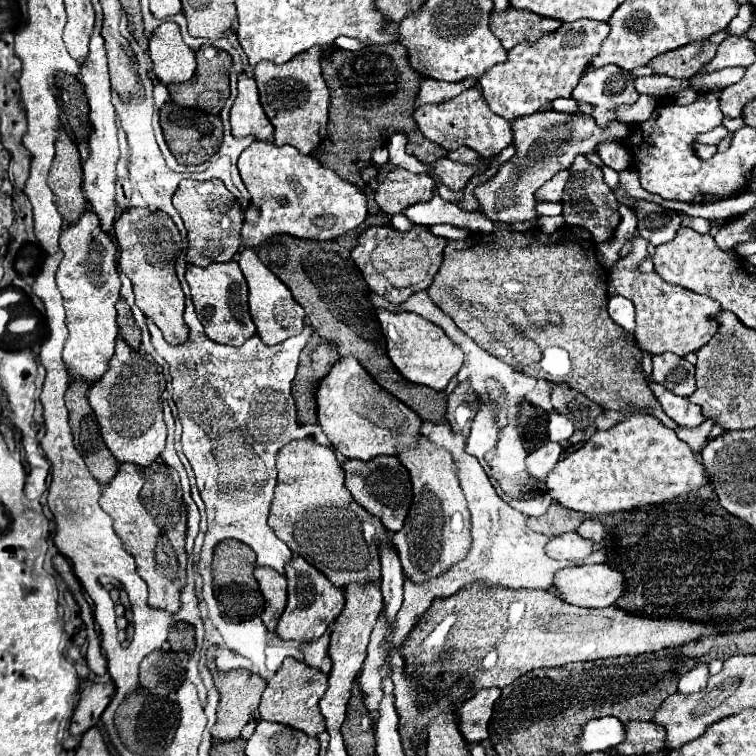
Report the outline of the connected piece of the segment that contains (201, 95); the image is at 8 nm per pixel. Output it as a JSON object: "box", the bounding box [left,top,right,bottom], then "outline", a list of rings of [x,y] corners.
{"box":[168,45,232,113],"outline":[[[202,45],[198,51],[196,51],[196,61],[198,61],[198,67],[196,67],[196,73],[194,73],[194,81],[186,81],[182,85],[168,85],[168,91],[170,91],[170,97],[178,103],[178,105],[184,105],[184,107],[192,107],[192,109],[200,109],[200,111],[208,111],[208,113],[220,113],[220,109],[224,107],[224,101],[228,99],[230,95],[230,81],[228,81],[228,75],[230,75],[230,67],[232,67],[232,59],[226,51],[222,49],[216,49],[212,45]]]}

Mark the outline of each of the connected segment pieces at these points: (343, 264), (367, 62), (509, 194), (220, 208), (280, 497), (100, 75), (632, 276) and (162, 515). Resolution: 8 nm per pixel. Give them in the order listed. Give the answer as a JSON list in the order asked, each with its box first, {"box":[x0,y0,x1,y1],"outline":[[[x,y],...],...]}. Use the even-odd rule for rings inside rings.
[{"box":[256,227,446,423],"outline":[[[364,227],[354,229],[332,241],[310,241],[292,235],[274,235],[272,239],[266,239],[260,247],[256,247],[256,253],[266,263],[266,267],[286,283],[294,299],[304,307],[306,325],[310,325],[320,337],[332,343],[338,349],[340,357],[356,357],[380,387],[398,397],[404,405],[412,407],[412,411],[416,411],[422,421],[446,423],[446,391],[436,391],[406,381],[396,371],[396,367],[392,367],[386,355],[386,341],[380,331],[374,305],[368,297],[368,285],[364,283],[360,269],[350,257],[350,249],[356,245],[358,233],[362,229]]]},{"box":[318,43,446,215],"outline":[[[400,43],[372,45],[370,49],[356,51],[356,53],[332,49],[322,57],[322,75],[330,89],[330,119],[328,119],[328,135],[322,141],[318,161],[322,161],[328,169],[338,173],[342,179],[364,189],[364,195],[368,197],[368,212],[372,215],[377,214],[380,207],[374,201],[374,191],[370,191],[367,184],[379,173],[376,167],[368,167],[374,147],[384,145],[394,131],[404,131],[408,135],[408,153],[420,159],[422,163],[434,163],[446,155],[444,147],[428,141],[422,135],[422,131],[418,129],[412,117],[414,97],[420,89],[422,75],[416,75],[416,71],[412,71],[408,63],[408,51],[404,51]],[[372,107],[380,107],[378,113],[374,113],[374,119],[378,121],[374,121],[374,125],[368,125],[368,127],[360,127],[360,125],[354,127],[352,119],[360,117],[364,111],[370,111]]]},{"box":[476,111,630,223],"outline":[[[538,111],[530,117],[520,117],[512,123],[512,143],[518,149],[516,155],[504,163],[494,179],[476,187],[476,197],[482,205],[484,215],[492,221],[516,223],[526,219],[538,219],[534,213],[534,193],[560,169],[568,169],[576,155],[596,153],[596,145],[604,141],[622,141],[630,135],[630,129],[620,123],[612,123],[600,129],[592,115],[568,115],[558,111]]]},{"box":[174,179,244,267],"outline":[[[220,179],[210,181],[180,181],[174,193],[174,207],[178,209],[186,231],[188,231],[188,255],[190,265],[208,267],[212,263],[226,263],[240,251],[240,227],[244,223],[244,213],[236,197],[224,187]]]},{"box":[268,437,388,587],"outline":[[[314,437],[308,439],[296,439],[288,445],[284,445],[278,451],[276,457],[276,469],[278,469],[278,483],[274,491],[274,499],[270,505],[270,517],[268,525],[272,531],[290,547],[294,555],[300,555],[308,559],[318,571],[322,571],[336,587],[346,587],[348,583],[368,583],[380,579],[380,557],[378,557],[378,543],[388,541],[388,533],[380,519],[370,515],[364,507],[360,507],[350,491],[344,487],[344,471],[330,447],[324,447],[314,441]],[[366,525],[370,525],[372,535],[368,537]]]},{"box":[80,25,120,233],"outline":[[[102,25],[94,27],[92,39],[90,39],[90,55],[82,63],[80,69],[80,81],[84,85],[88,107],[90,107],[90,125],[92,131],[88,135],[88,159],[82,165],[84,181],[82,191],[84,197],[92,209],[92,213],[98,215],[102,231],[110,233],[114,219],[116,219],[116,161],[120,157],[118,151],[118,139],[116,139],[116,123],[114,123],[114,105],[110,103],[110,79],[108,79],[108,65],[106,65],[106,51],[104,51],[104,39],[100,35]]]},{"box":[608,235,722,357],"outline":[[[636,235],[632,239],[632,253],[622,257],[620,263],[610,271],[608,275],[608,295],[620,295],[634,303],[636,307],[636,341],[640,347],[652,355],[660,353],[676,353],[678,357],[684,357],[686,353],[696,353],[700,347],[704,347],[712,335],[718,331],[718,315],[722,311],[720,303],[714,299],[708,299],[704,295],[692,293],[680,285],[672,285],[664,281],[656,272],[642,273],[638,271],[638,265],[648,257],[648,241]]]},{"box":[100,463,186,613],"outline":[[[122,463],[118,475],[102,489],[100,507],[112,517],[114,531],[124,543],[124,549],[134,557],[138,575],[148,585],[148,605],[152,609],[164,609],[168,613],[178,613],[180,609],[180,593],[186,583],[186,505],[182,501],[182,489],[180,489],[180,477],[174,469],[168,465],[152,465],[148,469],[142,469],[138,465]]]}]

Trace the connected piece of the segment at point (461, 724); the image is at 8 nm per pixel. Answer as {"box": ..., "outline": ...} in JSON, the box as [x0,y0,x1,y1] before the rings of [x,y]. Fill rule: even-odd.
{"box":[456,687,500,743],"outline":[[[496,687],[482,689],[480,693],[476,693],[458,707],[456,713],[458,729],[468,743],[480,743],[488,739],[488,721],[492,717],[492,707],[498,695],[500,689]]]}

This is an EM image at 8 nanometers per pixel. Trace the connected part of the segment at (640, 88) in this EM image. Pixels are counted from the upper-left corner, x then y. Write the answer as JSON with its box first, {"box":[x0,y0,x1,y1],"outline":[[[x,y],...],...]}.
{"box":[634,75,690,98],"outline":[[[648,75],[648,77],[634,77],[636,91],[640,95],[646,94],[655,98],[674,96],[682,89],[690,87],[690,79],[672,79],[668,75]]]}

